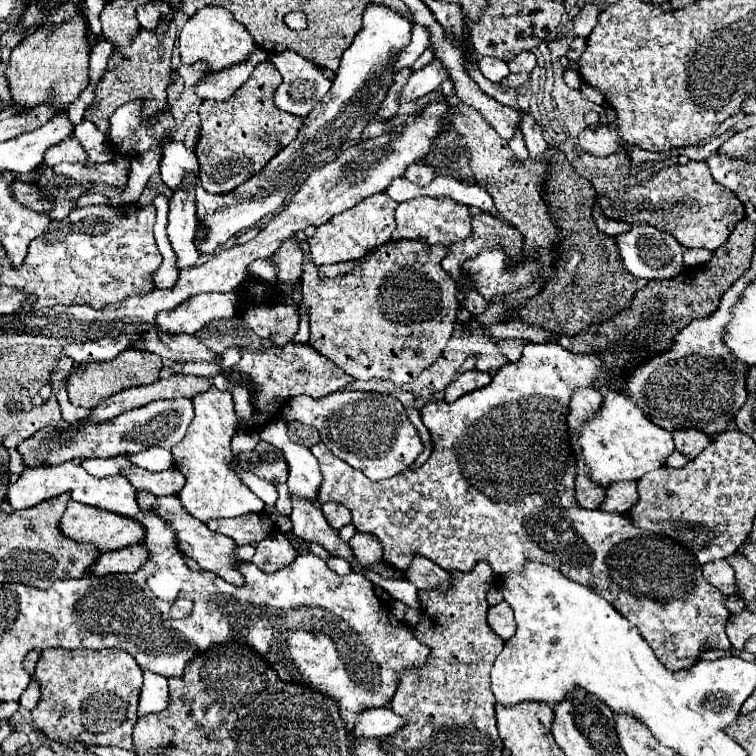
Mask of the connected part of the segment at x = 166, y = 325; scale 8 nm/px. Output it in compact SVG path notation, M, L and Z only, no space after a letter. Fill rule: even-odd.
M199 294L169 312L159 312L155 318L155 326L171 334L199 332L207 322L215 318L233 316L235 304L235 294Z

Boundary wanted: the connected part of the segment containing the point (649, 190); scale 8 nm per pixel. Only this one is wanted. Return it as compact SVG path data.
M689 162L685 166L675 164L657 172L649 182L643 182L625 192L609 192L597 198L603 214L613 220L623 220L629 224L651 224L679 240L685 248L709 248L717 250L735 224L745 218L743 202L715 182L705 162Z

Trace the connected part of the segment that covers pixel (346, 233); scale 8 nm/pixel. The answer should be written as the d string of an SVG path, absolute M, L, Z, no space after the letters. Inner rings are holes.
M386 192L375 194L369 200L361 200L361 204L345 210L339 216L333 216L329 222L317 228L317 232L309 240L311 260L317 266L323 264L337 264L337 262L351 262L363 258L369 250L385 244L391 240L395 232L395 208L399 204L393 202Z

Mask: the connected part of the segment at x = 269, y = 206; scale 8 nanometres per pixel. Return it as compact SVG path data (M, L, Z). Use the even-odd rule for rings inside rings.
M369 4L363 12L363 28L357 32L353 44L343 54L331 90L303 120L303 128L297 140L285 146L275 158L267 162L261 172L251 176L229 194L213 196L205 192L197 180L197 218L207 228L207 238L199 248L201 252L213 252L217 248L217 236L227 234L227 230L237 230L237 222L243 220L243 216L275 214L281 208L287 190L293 192L295 184L299 184L311 172L311 168L327 164L337 156L339 150L343 150L345 144L359 140L363 128L377 114L389 86L393 84L393 58L397 58L401 48L411 42L411 30L413 20L405 14L395 12L385 4Z

